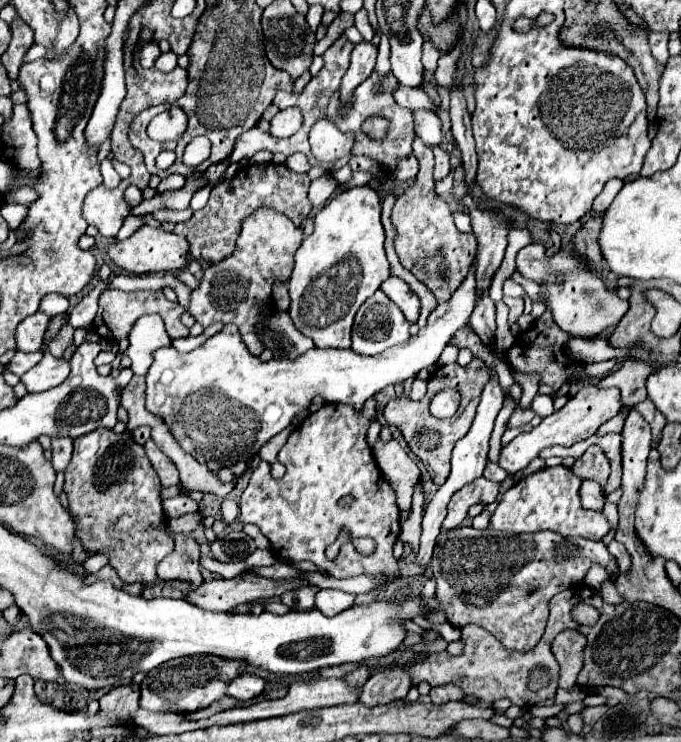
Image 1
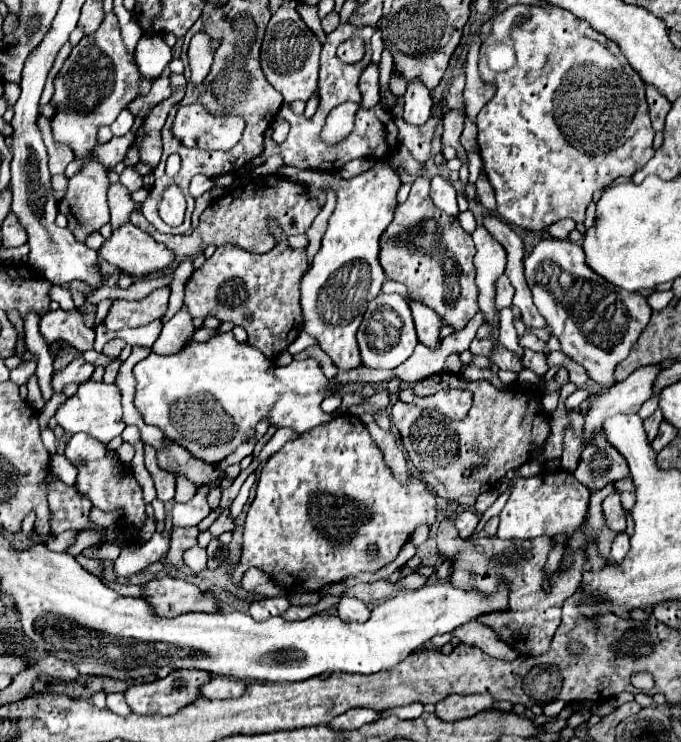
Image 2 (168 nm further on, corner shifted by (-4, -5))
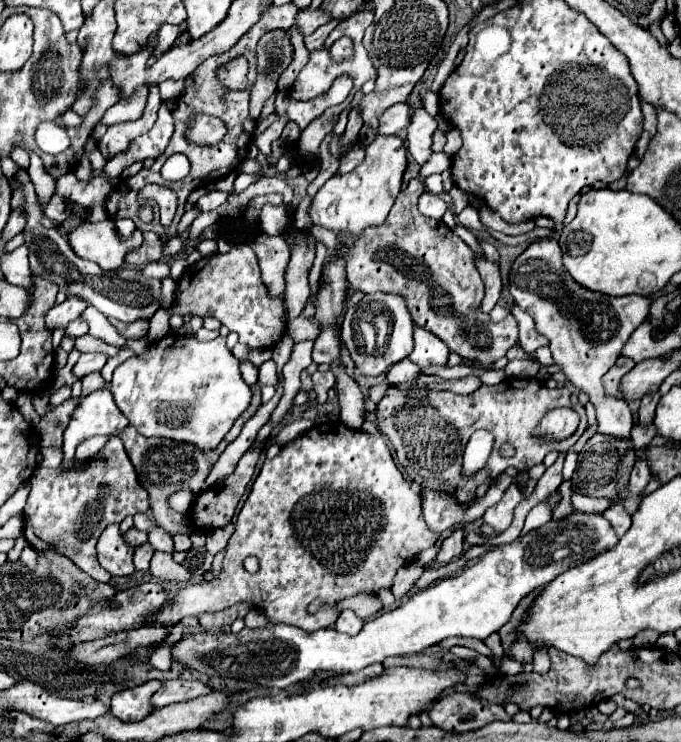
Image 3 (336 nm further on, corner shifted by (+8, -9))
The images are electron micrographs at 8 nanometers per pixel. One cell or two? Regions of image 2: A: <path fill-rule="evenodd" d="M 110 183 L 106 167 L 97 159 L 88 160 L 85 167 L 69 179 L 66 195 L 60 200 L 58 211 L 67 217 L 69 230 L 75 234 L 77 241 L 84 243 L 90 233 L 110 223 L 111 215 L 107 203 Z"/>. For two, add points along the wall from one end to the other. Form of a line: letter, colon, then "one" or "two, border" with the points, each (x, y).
A: one

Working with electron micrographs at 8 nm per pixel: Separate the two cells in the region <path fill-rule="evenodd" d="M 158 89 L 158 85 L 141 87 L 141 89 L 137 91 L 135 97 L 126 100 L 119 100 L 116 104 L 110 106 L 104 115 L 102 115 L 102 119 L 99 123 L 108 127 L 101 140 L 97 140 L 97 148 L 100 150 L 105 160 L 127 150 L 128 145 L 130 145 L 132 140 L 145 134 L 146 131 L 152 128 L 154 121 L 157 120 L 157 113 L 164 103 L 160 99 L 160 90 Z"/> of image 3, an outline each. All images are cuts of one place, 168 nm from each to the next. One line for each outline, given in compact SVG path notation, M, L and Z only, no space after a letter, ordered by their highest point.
M158 85L149 87L146 105L138 119L111 124L107 127L101 140L97 140L97 148L105 160L127 150L132 140L152 128L154 121L157 120L157 113L164 103L160 99L160 90L158 89Z
M141 87L135 97L119 100L106 110L99 123L104 126L110 126L111 124L119 124L119 122L138 119L142 115L146 105L148 92L149 87Z

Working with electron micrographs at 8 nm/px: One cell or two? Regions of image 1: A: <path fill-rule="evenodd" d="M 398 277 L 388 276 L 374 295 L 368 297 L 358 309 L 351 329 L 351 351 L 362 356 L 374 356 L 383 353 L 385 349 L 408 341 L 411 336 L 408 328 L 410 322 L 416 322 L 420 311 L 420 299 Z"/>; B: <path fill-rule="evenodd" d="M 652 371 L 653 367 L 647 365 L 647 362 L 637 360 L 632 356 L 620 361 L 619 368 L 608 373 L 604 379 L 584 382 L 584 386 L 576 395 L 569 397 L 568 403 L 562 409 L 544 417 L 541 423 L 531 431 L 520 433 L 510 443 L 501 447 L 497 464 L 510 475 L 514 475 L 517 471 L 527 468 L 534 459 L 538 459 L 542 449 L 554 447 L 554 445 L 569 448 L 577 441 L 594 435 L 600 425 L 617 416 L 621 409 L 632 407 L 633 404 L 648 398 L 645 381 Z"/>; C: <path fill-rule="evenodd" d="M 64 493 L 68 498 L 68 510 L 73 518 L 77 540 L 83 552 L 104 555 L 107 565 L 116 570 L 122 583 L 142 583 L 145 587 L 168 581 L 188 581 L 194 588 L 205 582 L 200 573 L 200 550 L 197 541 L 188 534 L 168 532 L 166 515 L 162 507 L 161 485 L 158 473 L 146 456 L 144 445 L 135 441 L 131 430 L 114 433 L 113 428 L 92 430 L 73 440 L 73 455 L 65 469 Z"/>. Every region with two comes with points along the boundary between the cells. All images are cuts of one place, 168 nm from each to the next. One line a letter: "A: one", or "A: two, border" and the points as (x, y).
A: two, border (379, 287), (396, 305), (409, 322)
B: two, border (594, 381), (599, 388), (616, 388), (621, 408)
C: two, border (173, 534), (174, 547), (156, 568), (159, 580)

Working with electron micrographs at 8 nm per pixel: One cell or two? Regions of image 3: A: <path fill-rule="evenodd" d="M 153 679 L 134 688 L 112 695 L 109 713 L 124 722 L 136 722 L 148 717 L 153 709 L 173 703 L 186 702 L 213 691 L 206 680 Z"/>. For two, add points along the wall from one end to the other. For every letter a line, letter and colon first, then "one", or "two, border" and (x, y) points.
A: two, border (163, 681), (162, 685), (151, 696), (150, 702), (153, 708)

